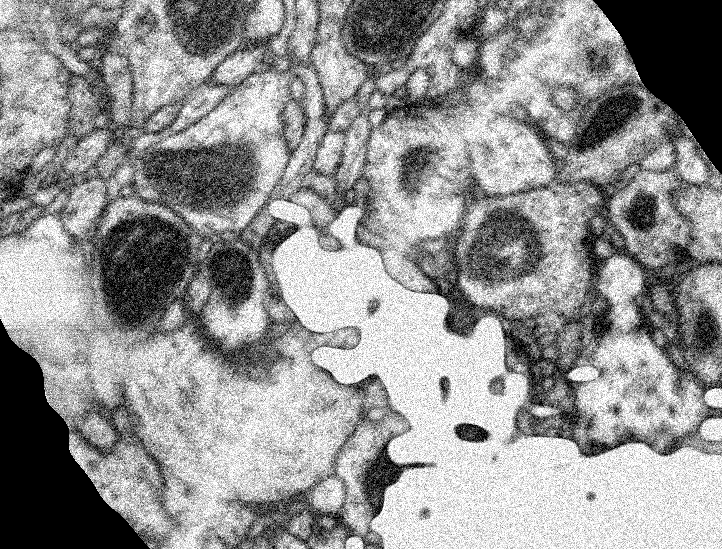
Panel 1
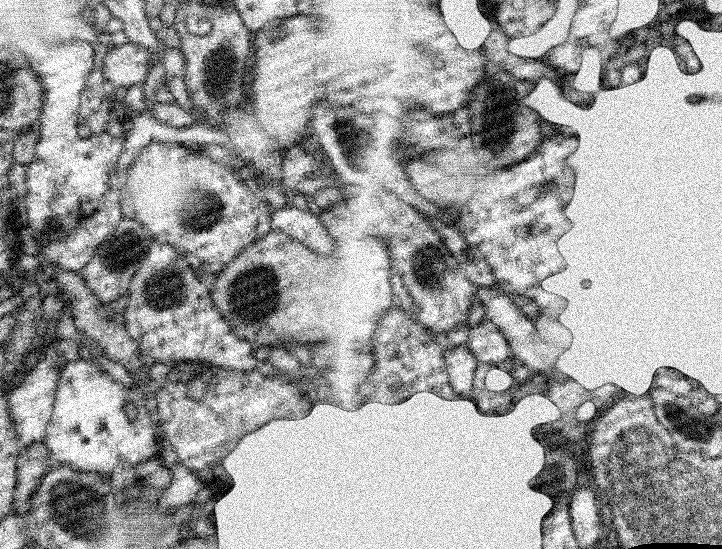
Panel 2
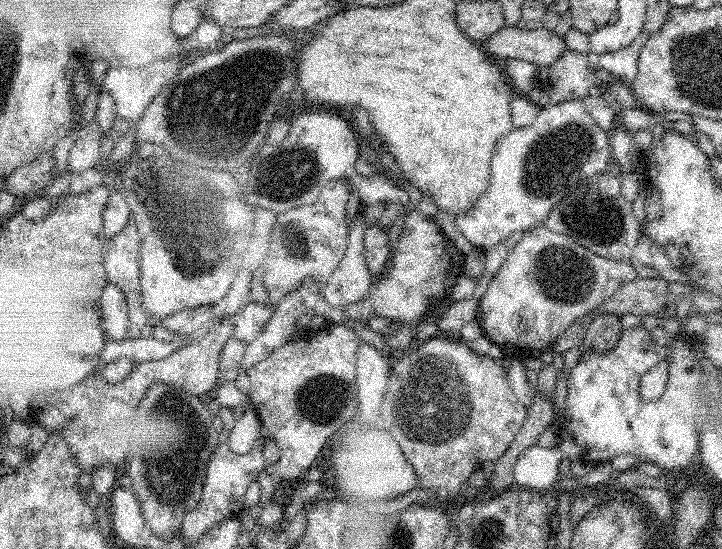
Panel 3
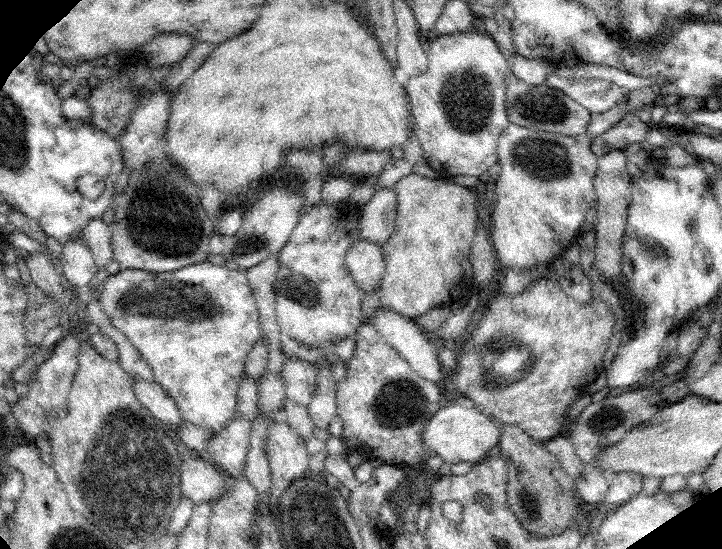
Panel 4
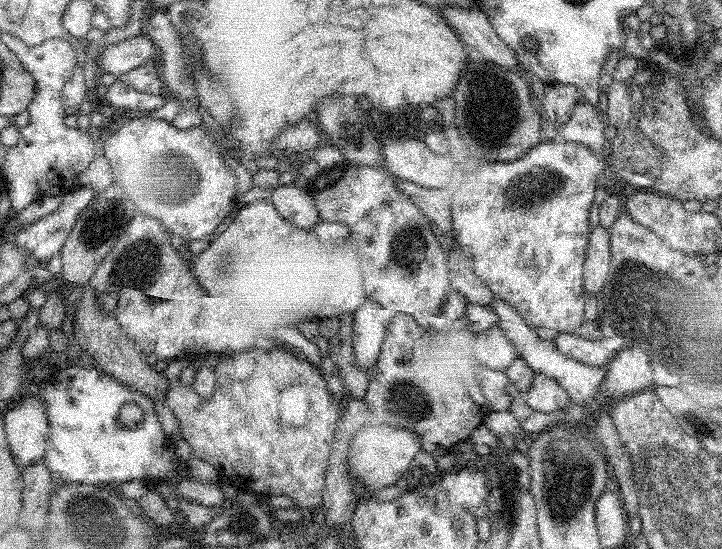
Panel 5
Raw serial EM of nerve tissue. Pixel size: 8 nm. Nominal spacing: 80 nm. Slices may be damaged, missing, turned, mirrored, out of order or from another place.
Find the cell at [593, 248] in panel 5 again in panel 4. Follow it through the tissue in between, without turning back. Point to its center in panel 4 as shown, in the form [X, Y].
[153, 397]

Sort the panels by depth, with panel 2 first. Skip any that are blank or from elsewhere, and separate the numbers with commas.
2, 5, 4, 1, 3

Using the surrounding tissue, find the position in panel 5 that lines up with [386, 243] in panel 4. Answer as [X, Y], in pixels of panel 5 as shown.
[310, 235]

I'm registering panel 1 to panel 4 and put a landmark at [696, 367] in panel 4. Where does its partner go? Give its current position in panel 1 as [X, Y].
[684, 292]

